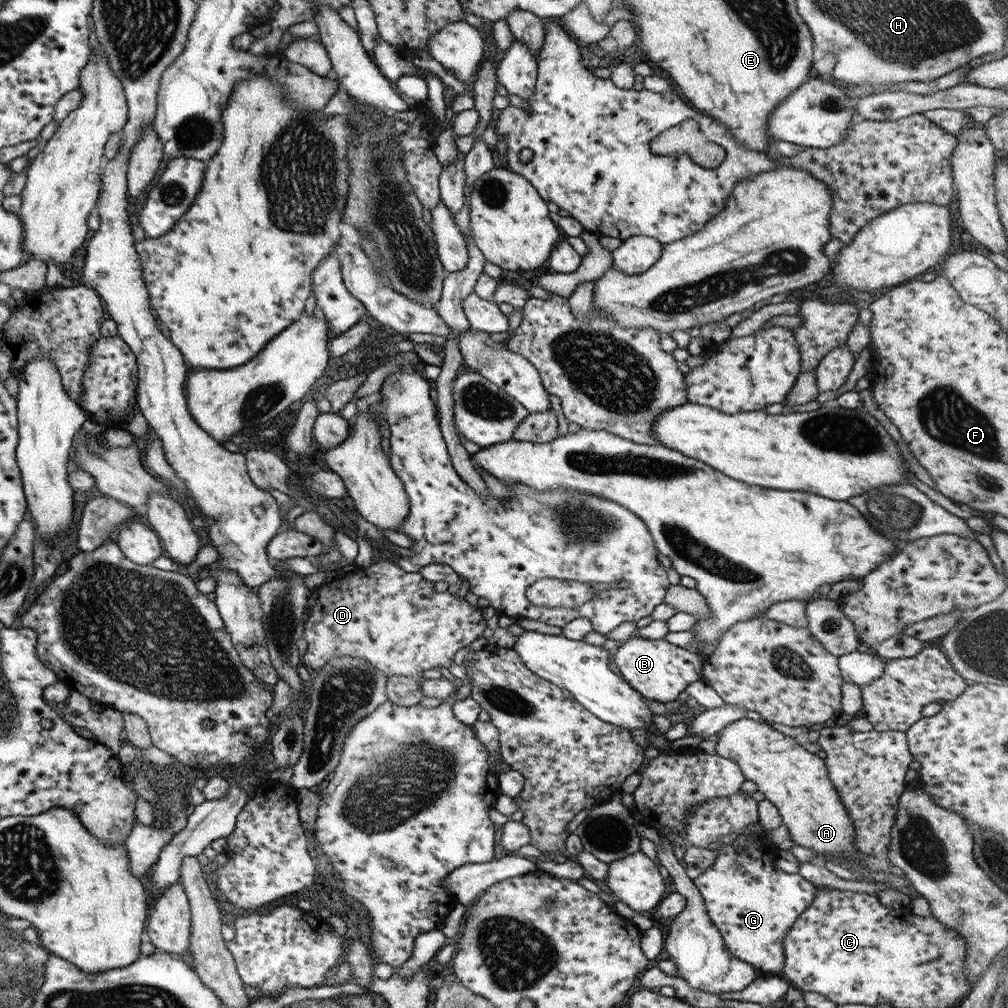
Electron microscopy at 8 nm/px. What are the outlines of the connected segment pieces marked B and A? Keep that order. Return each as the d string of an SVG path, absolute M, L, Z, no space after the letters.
M631 637L631 640L623 641L611 657L621 678L641 697L656 700L668 706L673 705L677 695L684 692L688 684L701 680L703 656L687 652L663 639L643 640L643 638Z
M739 718L731 724L727 724L723 730L712 736L715 741L715 754L728 758L737 763L743 773L744 780L751 780L759 792L777 809L782 824L787 827L791 840L797 843L799 848L813 850L817 856L825 856L825 861L837 864L843 857L858 852L854 846L854 830L847 814L847 809L842 805L833 785L829 782L824 760L815 753L805 751L797 744L793 737L786 736L773 730L763 722L755 722L749 718Z

